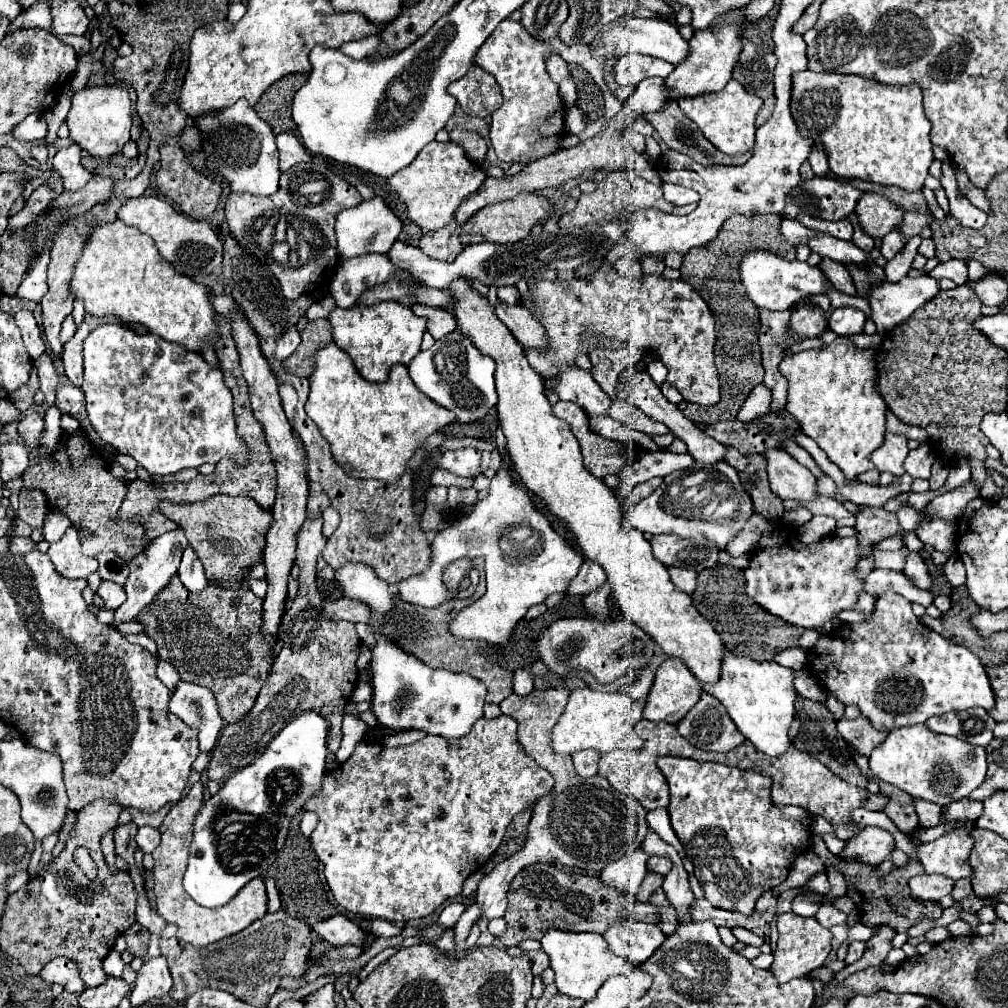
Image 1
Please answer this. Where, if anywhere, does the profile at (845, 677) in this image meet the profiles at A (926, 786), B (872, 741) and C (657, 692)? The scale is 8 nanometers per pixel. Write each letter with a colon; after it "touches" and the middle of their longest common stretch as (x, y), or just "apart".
A: touches (906, 725)
B: touches (873, 725)
C: apart

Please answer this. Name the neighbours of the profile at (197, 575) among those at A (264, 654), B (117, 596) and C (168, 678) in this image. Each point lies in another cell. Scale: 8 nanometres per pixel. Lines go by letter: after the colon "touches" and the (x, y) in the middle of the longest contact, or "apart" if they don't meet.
A: touches (187, 588)
B: apart
C: apart

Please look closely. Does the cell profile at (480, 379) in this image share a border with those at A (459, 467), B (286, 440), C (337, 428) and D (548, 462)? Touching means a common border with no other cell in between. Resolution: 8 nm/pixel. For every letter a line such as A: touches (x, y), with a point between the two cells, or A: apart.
A: apart
B: apart
C: touches (428, 396)
D: touches (490, 358)

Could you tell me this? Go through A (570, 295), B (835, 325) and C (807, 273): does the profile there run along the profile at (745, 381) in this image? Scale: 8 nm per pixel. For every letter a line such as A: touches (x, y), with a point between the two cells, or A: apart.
A: touches (713, 346)
B: apart
C: touches (739, 274)

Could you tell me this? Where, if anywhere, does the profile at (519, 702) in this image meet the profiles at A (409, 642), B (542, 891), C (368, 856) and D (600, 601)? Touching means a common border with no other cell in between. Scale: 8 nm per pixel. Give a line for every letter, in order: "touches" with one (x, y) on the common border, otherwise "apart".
A: touches (505, 698)
B: touches (514, 877)
C: touches (530, 757)
D: apart

